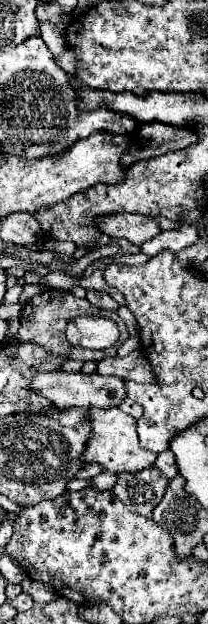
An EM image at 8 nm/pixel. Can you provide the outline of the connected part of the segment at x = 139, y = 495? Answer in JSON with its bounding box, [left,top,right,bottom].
[113,466,167,516]

